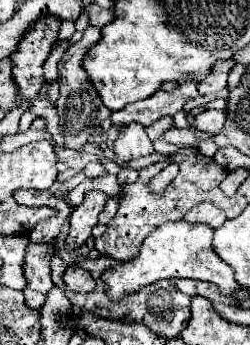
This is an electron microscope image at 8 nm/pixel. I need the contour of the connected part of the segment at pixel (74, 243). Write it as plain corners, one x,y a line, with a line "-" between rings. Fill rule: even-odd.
91,190
85,194
85,200
73,210
69,218
69,234
65,240
65,246
69,250
76,251
81,248
87,238
91,238
91,228
97,224
97,216
103,210
107,202
107,194
99,190

